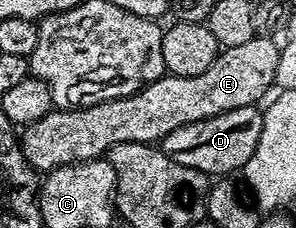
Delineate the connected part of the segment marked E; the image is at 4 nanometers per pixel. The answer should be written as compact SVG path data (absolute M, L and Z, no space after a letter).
M257 35L250 39L250 43L221 48L214 63L210 63L202 75L190 78L165 75L143 85L136 93L115 97L85 109L53 108L51 113L23 130L18 144L33 169L47 171L72 165L75 161L103 158L118 143L146 145L163 142L170 131L186 123L198 123L238 107L256 105L260 100L263 102L269 96L268 88L271 90L276 80L279 54L280 45L277 42Z

